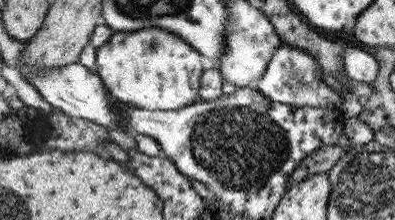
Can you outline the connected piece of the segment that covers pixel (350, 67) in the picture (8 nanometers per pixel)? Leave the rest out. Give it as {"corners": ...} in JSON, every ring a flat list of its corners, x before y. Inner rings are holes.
{"corners":[[360,44,345,47,344,71,355,82,371,84,379,74,379,63,373,55,373,51]]}

